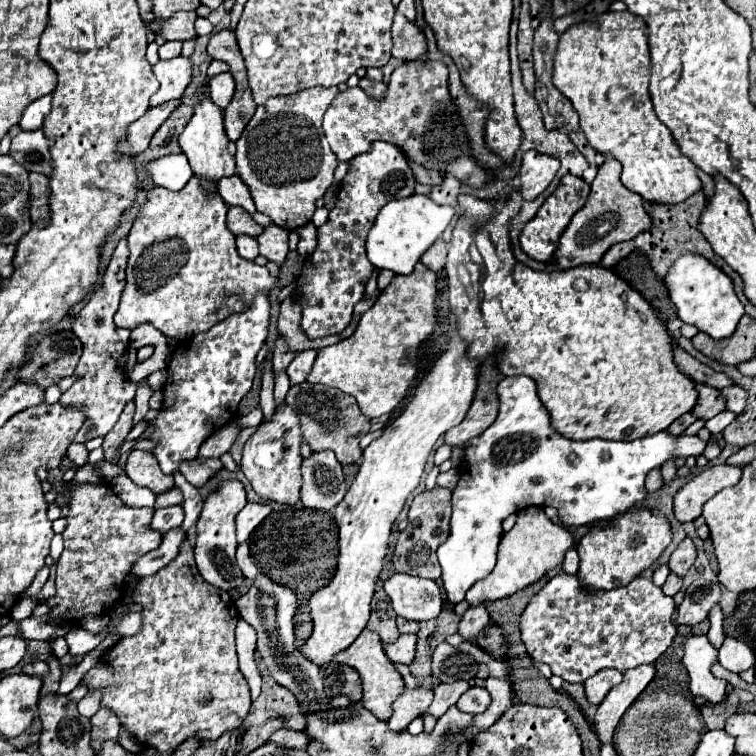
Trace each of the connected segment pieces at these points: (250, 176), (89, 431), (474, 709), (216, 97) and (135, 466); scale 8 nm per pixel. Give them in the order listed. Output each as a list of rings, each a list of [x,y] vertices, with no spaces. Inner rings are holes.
[[[336,86],[324,88],[306,88],[298,94],[288,96],[276,96],[264,102],[256,108],[256,114],[244,128],[242,136],[236,140],[236,170],[242,182],[248,186],[252,200],[256,204],[256,210],[270,216],[272,222],[284,230],[296,230],[312,220],[312,214],[316,210],[316,200],[324,196],[328,186],[334,180],[334,170],[338,166],[336,154],[332,154],[328,140],[322,132],[322,116],[332,104],[332,100],[340,94]]]
[[[126,238],[120,240],[120,244],[116,246],[112,260],[108,264],[108,270],[104,274],[102,286],[98,292],[94,292],[88,300],[88,304],[80,310],[80,314],[76,316],[76,320],[72,322],[72,330],[74,334],[80,338],[82,346],[84,346],[84,354],[74,370],[76,382],[72,384],[70,390],[66,390],[60,398],[62,406],[74,406],[76,410],[86,414],[86,420],[82,424],[82,428],[76,432],[72,442],[88,442],[96,436],[106,436],[112,426],[116,424],[122,408],[126,406],[128,400],[134,398],[136,394],[136,384],[130,382],[116,366],[118,366],[118,358],[124,354],[124,350],[128,348],[128,340],[130,340],[130,330],[118,328],[114,324],[114,314],[118,310],[120,304],[120,294],[124,290],[124,268],[126,268],[126,260],[128,260],[128,246],[126,246]]]
[[[472,686],[468,692],[464,692],[460,696],[460,700],[456,702],[456,706],[462,712],[472,712],[472,714],[480,714],[482,710],[486,710],[492,704],[492,696],[486,688],[480,686]]]
[[[222,72],[222,74],[216,74],[216,76],[208,78],[208,94],[210,94],[210,100],[216,106],[220,106],[220,108],[228,106],[228,102],[232,100],[232,94],[234,94],[232,74]]]
[[[132,450],[126,462],[126,476],[138,484],[150,488],[154,494],[160,494],[164,490],[170,490],[174,486],[174,476],[164,474],[156,462],[156,456],[152,452],[144,450]]]

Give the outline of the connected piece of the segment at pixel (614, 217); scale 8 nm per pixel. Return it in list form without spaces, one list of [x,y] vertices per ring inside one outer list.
[[[604,154],[604,164],[598,168],[598,176],[592,182],[590,196],[588,196],[584,208],[572,216],[572,222],[560,236],[554,260],[560,264],[560,268],[598,264],[602,254],[610,246],[624,242],[624,240],[632,240],[636,234],[640,234],[652,226],[652,220],[650,220],[648,212],[644,210],[642,202],[644,202],[642,196],[638,196],[622,186],[620,164],[612,156]]]

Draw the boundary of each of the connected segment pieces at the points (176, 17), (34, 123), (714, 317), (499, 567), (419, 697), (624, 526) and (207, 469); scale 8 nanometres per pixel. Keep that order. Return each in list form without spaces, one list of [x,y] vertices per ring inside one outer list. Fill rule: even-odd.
[[[178,11],[162,24],[160,28],[160,36],[164,36],[166,40],[188,40],[188,38],[196,38],[194,32],[194,20],[196,20],[195,11]]]
[[[42,96],[38,100],[34,100],[22,114],[20,118],[20,128],[22,130],[38,130],[42,128],[42,122],[46,118],[46,114],[50,112],[52,108],[52,96]]]
[[[698,254],[680,256],[664,282],[682,322],[696,326],[700,332],[706,332],[712,338],[728,338],[734,334],[738,320],[744,316],[744,306],[734,292],[732,280],[706,258]]]
[[[528,506],[518,512],[518,520],[510,532],[502,536],[500,542],[500,552],[498,552],[498,562],[494,570],[478,580],[468,592],[466,592],[466,602],[470,606],[478,606],[486,600],[500,600],[516,594],[518,590],[524,590],[532,582],[538,582],[542,576],[546,576],[550,570],[562,566],[564,554],[574,548],[574,536],[568,532],[564,526],[554,524],[546,514],[544,508],[540,506]]]
[[[414,688],[404,690],[400,698],[392,704],[392,716],[388,720],[390,730],[404,730],[414,718],[422,716],[432,704],[432,690]]]
[[[632,508],[628,510],[628,514],[612,518],[610,524],[612,528],[598,526],[590,530],[578,542],[580,570],[576,576],[580,578],[582,586],[586,586],[586,590],[592,590],[592,592],[630,584],[634,578],[640,576],[642,570],[650,568],[660,558],[660,554],[666,550],[666,546],[672,540],[670,522],[658,510]]]
[[[194,458],[194,460],[184,460],[180,462],[180,472],[184,474],[184,478],[200,488],[212,474],[216,474],[218,470],[222,468],[222,462],[218,458],[208,458],[208,460],[200,460],[200,458]]]

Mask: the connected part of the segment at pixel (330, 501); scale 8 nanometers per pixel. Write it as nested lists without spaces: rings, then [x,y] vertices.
[[[330,450],[314,452],[302,462],[302,502],[306,508],[332,510],[346,494],[342,466]]]

